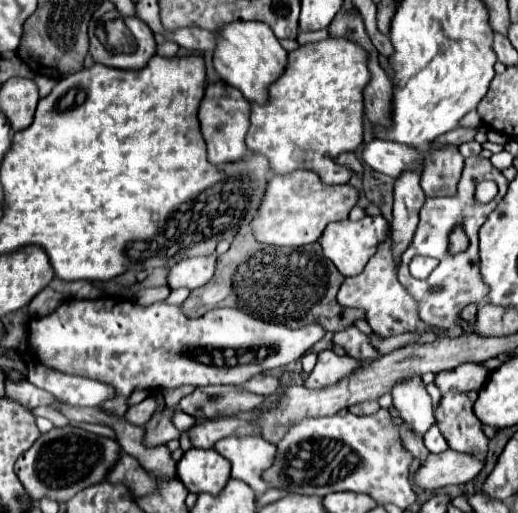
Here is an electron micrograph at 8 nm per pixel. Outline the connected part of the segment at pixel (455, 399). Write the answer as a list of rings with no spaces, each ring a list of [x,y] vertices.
[[[450,390],[442,394],[440,404],[434,408],[434,416],[436,426],[452,450],[470,452],[480,460],[486,458],[488,438],[482,432],[480,420],[472,412],[472,402],[466,392]]]

